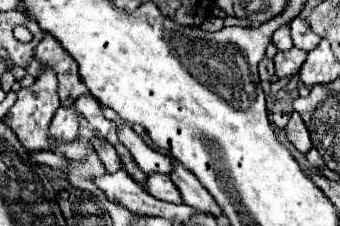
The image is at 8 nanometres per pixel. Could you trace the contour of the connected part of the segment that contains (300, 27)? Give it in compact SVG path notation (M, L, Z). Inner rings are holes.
M300 16L292 20L292 40L294 40L294 46L300 48L300 50L312 50L320 44L320 36L312 32L312 28L308 26L308 22L304 22Z

